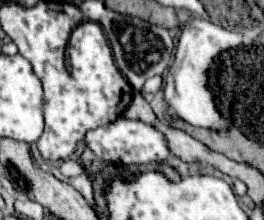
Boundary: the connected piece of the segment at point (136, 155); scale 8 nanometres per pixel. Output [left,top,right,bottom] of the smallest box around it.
[85,118,171,164]

